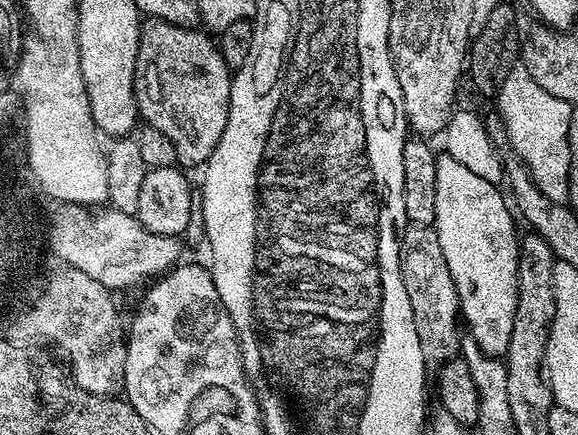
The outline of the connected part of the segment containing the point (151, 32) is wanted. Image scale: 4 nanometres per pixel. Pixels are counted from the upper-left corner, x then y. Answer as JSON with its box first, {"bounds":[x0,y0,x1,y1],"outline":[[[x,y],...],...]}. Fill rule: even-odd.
{"bounds":[133,18,233,168],"outline":[[[148,18],[140,27],[133,78],[139,117],[169,138],[177,163],[184,168],[207,163],[226,132],[230,112],[233,71],[222,60],[219,45],[207,36],[203,29],[170,24],[161,18]]]}

